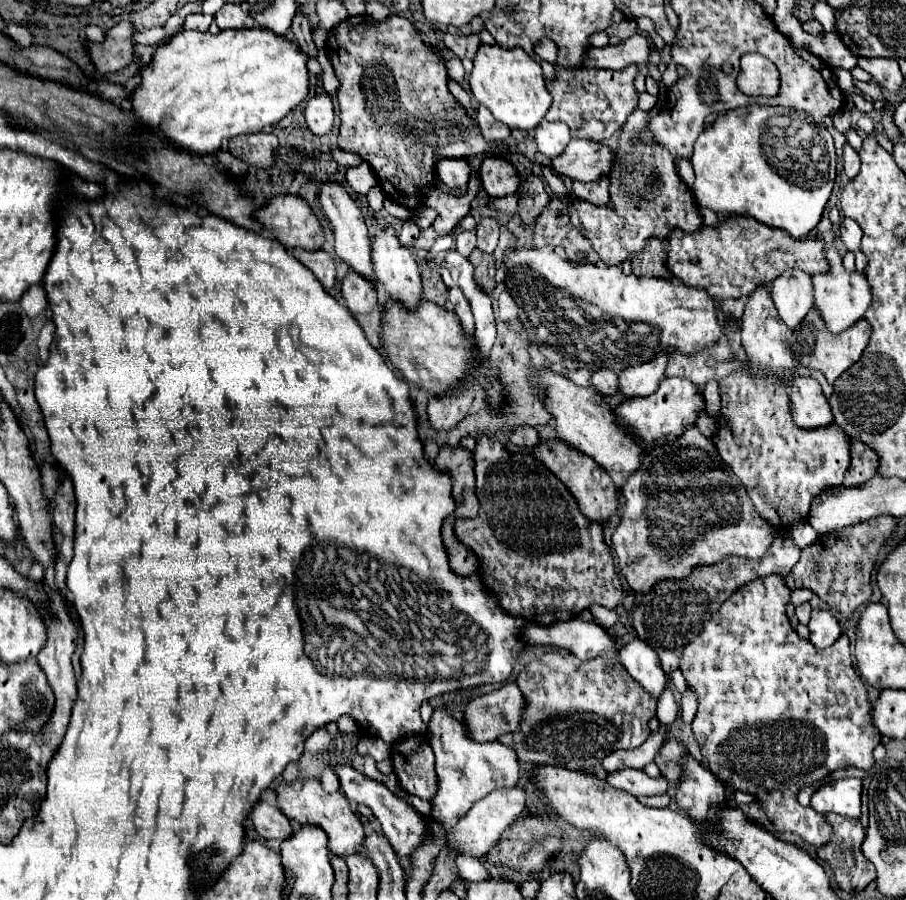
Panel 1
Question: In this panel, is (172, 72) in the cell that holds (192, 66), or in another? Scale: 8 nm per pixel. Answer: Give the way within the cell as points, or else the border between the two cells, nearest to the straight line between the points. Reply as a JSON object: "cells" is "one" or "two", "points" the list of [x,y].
{"cells":"one","points":[[183,70]]}

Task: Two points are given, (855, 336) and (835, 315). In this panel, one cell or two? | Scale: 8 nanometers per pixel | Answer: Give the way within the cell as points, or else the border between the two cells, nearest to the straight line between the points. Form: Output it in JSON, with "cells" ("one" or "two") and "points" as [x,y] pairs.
{"cells":"two","points":[[814,307],[820,312],[821,318],[824,320],[829,332],[836,335],[843,333],[864,317]]}

